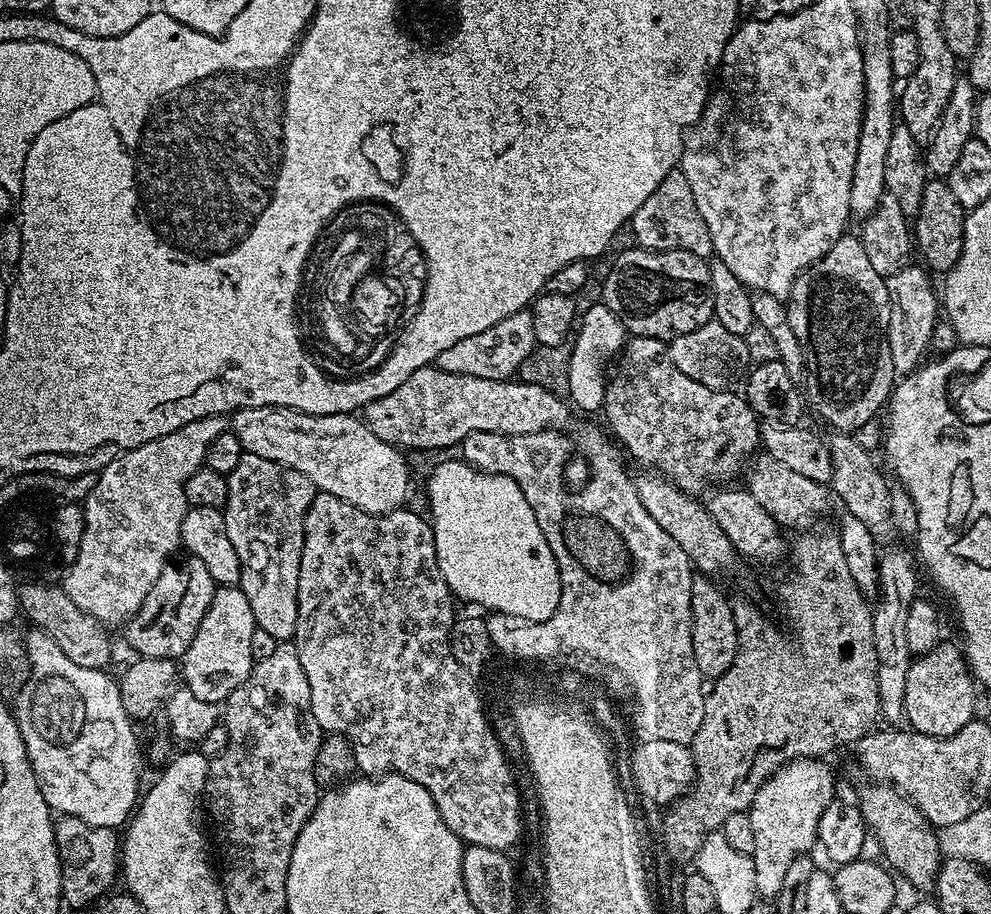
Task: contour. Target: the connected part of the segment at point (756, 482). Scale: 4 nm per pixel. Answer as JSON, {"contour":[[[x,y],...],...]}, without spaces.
{"contour":[[[766,454],[757,455],[751,461],[746,472],[747,476],[746,491],[758,501],[758,506],[762,506],[762,510],[766,510],[766,514],[773,516],[776,523],[785,529],[811,529],[815,525],[812,523],[828,508],[830,492],[825,485],[805,478],[803,474],[797,474],[795,470],[789,470],[788,467],[782,466],[782,462],[770,458]]]}

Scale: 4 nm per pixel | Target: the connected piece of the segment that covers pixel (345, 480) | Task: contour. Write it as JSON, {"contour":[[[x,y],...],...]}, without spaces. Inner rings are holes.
{"contour":[[[239,408],[230,416],[230,431],[236,435],[244,451],[258,454],[258,458],[270,458],[282,466],[290,466],[306,478],[310,478],[313,489],[334,494],[358,510],[366,510],[372,516],[384,516],[401,507],[408,496],[408,464],[404,461],[405,453],[394,444],[382,442],[363,419],[352,414],[326,414],[315,416],[299,412],[293,408]]]}

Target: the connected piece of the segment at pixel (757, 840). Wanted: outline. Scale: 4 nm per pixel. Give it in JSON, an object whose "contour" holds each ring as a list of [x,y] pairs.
{"contour":[[[801,758],[791,760],[770,777],[758,790],[751,808],[748,809],[750,823],[754,825],[754,878],[756,879],[756,894],[760,898],[775,898],[782,890],[782,878],[786,878],[786,870],[794,858],[811,853],[817,847],[818,824],[822,822],[822,814],[826,806],[837,799],[836,776],[832,773],[829,761],[824,758]]]}

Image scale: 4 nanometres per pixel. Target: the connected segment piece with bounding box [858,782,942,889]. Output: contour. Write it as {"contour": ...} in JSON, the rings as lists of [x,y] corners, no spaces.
{"contour":[[[872,782],[869,788],[862,789],[858,803],[865,825],[880,843],[883,859],[897,873],[904,872],[905,878],[914,887],[931,889],[936,882],[936,873],[940,871],[942,856],[936,853],[940,848],[939,842],[936,841],[937,833],[919,808],[891,784],[879,782]]]}

